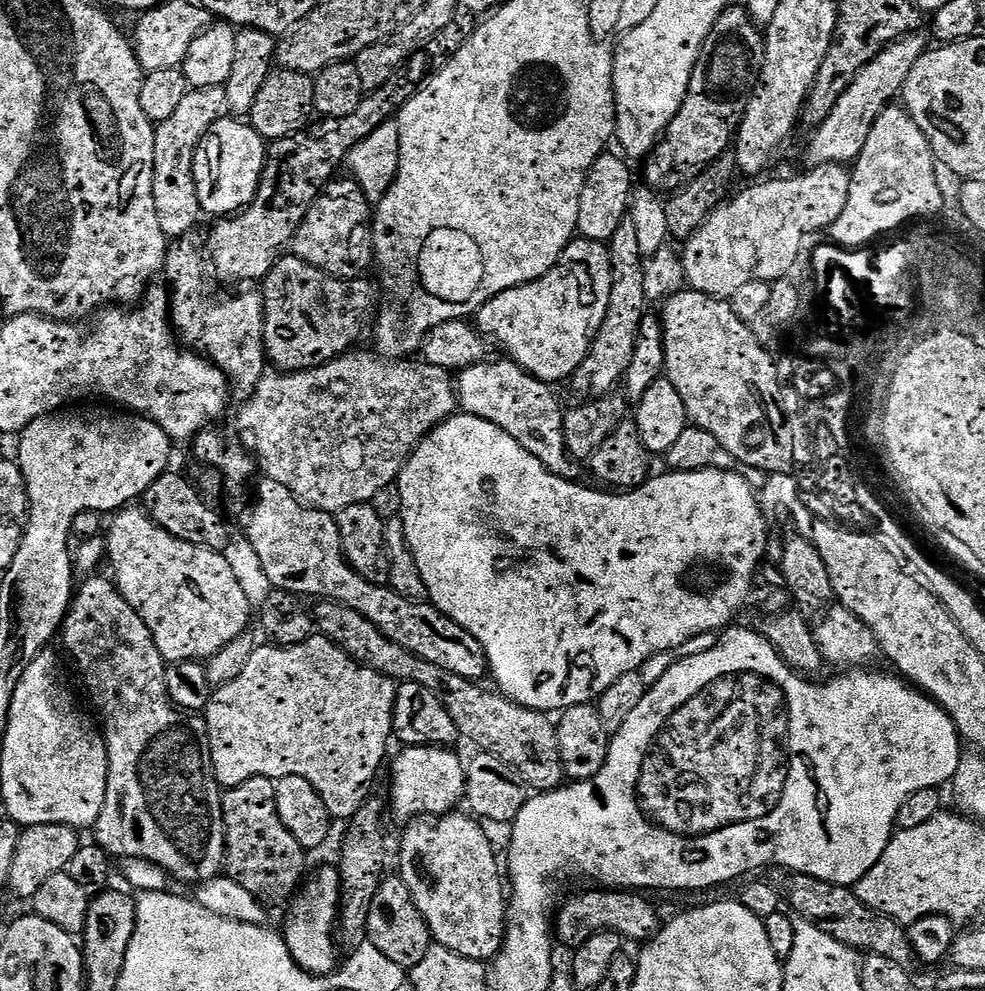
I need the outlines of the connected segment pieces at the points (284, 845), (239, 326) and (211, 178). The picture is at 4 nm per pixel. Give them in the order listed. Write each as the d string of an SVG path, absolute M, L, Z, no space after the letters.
M255 776L238 786L227 789L222 796L224 815L224 842L226 859L224 872L265 906L287 905L296 895L305 879L304 856L306 850L282 826L278 806L274 800L276 781L265 776Z
M200 230L182 234L169 243L162 276L170 289L172 327L182 337L183 343L221 368L235 395L237 392L243 398L251 397L260 385L260 379L266 375L263 295L259 291L240 290L237 296L228 296L225 300L216 296L206 236Z
M222 118L210 126L194 154L194 182L198 190L198 202L201 213L212 215L212 218L231 216L246 207L254 197L264 173L266 159L266 141L253 130L251 123L240 118Z

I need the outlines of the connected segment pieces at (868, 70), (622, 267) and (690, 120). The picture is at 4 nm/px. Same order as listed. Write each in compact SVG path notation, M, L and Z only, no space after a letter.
M923 31L911 32L901 40L895 40L878 58L874 58L850 82L850 90L834 102L834 110L830 110L830 118L822 122L819 128L811 133L812 145L808 148L808 164L842 164L851 165L862 154L862 146L866 146L866 138L870 138L870 130L874 130L874 122L884 113L885 108L893 103L892 100L904 91L906 78L910 78L910 70L918 58L929 51L929 37Z
M631 218L624 220L622 226L614 230L608 244L608 253L612 259L612 289L610 306L606 310L606 322L602 322L602 330L598 330L582 366L578 366L578 370L570 378L573 390L581 392L581 397L584 398L606 396L617 391L616 383L619 385L631 368L639 326L650 304L646 296L643 273L646 257L638 247L638 234L635 233Z
M747 7L727 8L714 22L704 52L694 66L690 86L678 114L646 158L643 183L660 194L671 194L702 174L733 147L736 129L748 109L764 64L765 33L753 24Z

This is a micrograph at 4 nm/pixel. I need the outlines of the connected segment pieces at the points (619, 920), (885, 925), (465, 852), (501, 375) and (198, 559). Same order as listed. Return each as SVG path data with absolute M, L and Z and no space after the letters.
M596 890L600 892L584 892L581 896L572 896L568 901L559 905L554 916L554 936L574 950L586 942L594 934L605 930L616 932L625 941L640 940L647 942L660 931L662 923L656 913L657 905L647 900L647 895L636 890Z
M772 868L770 874L770 883L786 901L787 907L789 904L799 919L818 926L818 930L830 934L830 938L842 942L857 953L890 958L898 966L907 969L911 969L917 963L910 946L907 927L894 917L888 917L866 906L849 885L826 882L822 878L814 878L801 872L790 872L786 868Z
M453 810L439 818L417 818L411 821L400 840L398 875L406 882L422 918L426 918L435 943L466 958L488 962L500 953L500 947L504 944L506 880L502 875L501 861L500 864L496 861L492 840L484 833L485 825L479 819L468 816L463 816L460 810Z
M507 358L493 359L483 364L471 364L458 376L458 404L469 416L477 416L486 422L494 422L498 430L506 430L518 446L530 450L542 466L554 474L575 477L577 465L568 454L564 437L565 409L560 408L560 400L555 396L553 385L543 384L525 368L519 368Z
M128 506L117 511L106 528L106 560L109 565L112 563L114 583L126 602L130 602L130 606L142 618L142 622L146 622L154 638L154 646L158 646L162 658L168 664L177 664L183 660L207 661L209 656L218 654L222 646L234 642L238 634L250 627L251 620L248 619L251 616L253 619L254 604L252 608L248 592L240 585L228 558L223 552L194 546L166 534L166 530L156 527L151 516L140 506Z

